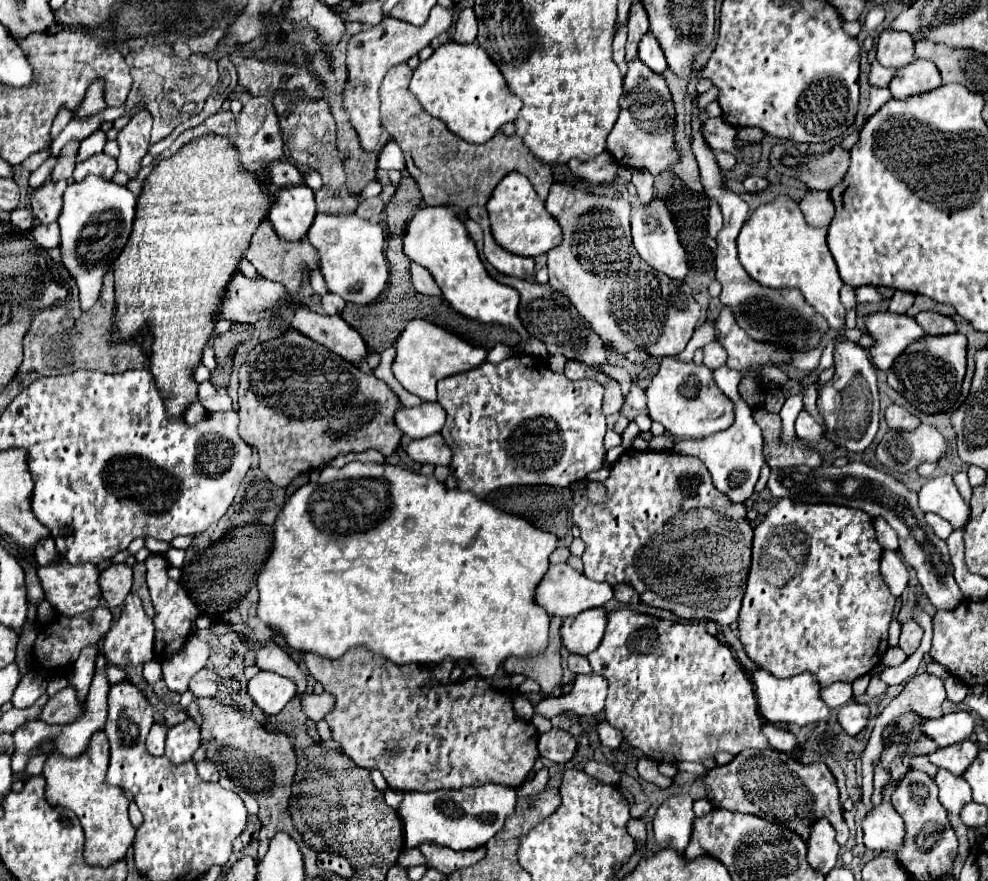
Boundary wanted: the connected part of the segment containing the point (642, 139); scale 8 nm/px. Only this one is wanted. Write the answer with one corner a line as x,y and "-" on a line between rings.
642,3
630,7
628,15
628,73
624,77
624,93
620,97
620,115
612,133
608,135
608,149
620,165
632,169
646,169
652,175
672,167
680,157
674,149
674,103
668,91
668,85
662,75
652,73
638,59
638,43
648,33
648,15
644,13

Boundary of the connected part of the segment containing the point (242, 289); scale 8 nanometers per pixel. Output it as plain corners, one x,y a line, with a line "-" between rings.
236,271
228,289
224,289
218,319
228,319
234,323
256,323
270,311
270,303
288,299
288,291
282,285
276,285
264,277
250,279

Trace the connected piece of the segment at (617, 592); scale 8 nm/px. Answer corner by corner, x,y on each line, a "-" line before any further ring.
624,583
614,585
614,597
616,597
618,601
622,601
622,603
638,603
638,601
640,601
638,593
636,593
630,585
624,585

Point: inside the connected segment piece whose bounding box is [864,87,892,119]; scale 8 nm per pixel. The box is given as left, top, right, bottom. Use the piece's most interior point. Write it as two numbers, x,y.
878,97

